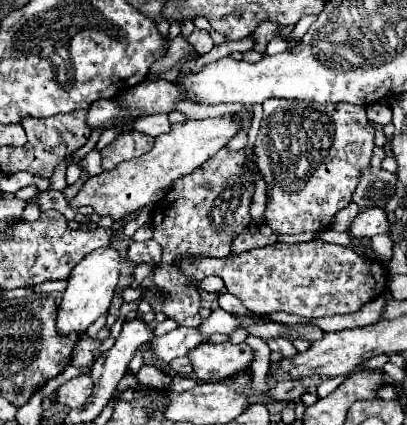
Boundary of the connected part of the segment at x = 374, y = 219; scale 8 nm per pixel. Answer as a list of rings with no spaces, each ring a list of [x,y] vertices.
[[[380,207],[362,209],[350,225],[352,237],[370,237],[380,233],[388,233],[388,217],[384,217],[384,211]]]

